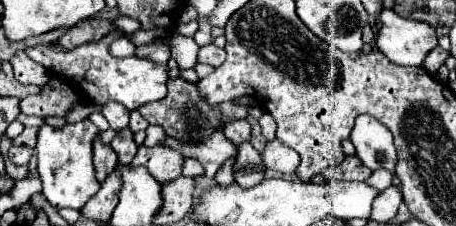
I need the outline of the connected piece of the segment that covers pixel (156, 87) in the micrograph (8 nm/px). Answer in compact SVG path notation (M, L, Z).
M107 35L99 43L89 43L81 45L73 51L63 51L57 49L55 43L49 45L37 45L27 49L27 55L43 65L49 73L61 73L65 81L77 83L79 91L85 91L87 99L96 104L109 103L115 101L124 105L129 111L141 107L143 103L151 103L157 99L163 99L167 95L167 79L169 79L169 67L157 65L151 59L143 57L127 57L127 59L115 59L109 55L107 47L115 39L113 35Z

